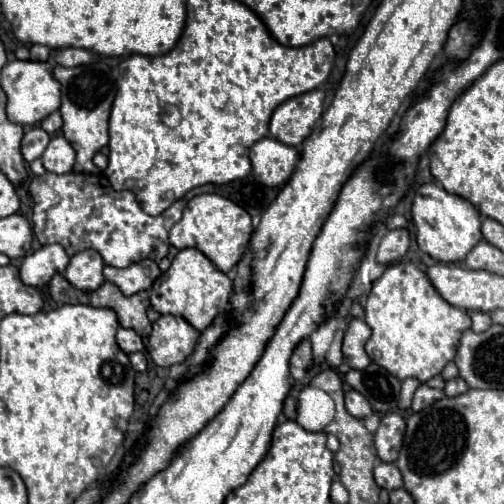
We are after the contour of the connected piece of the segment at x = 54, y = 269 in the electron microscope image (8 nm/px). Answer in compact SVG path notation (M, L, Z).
M46 245L24 257L20 265L20 277L26 285L46 285L56 273L64 273L70 257L62 245Z

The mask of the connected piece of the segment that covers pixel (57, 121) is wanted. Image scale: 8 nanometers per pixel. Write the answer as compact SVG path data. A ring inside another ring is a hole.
M56 111L56 113L48 115L48 117L40 123L40 127L42 127L44 131L48 131L50 135L56 135L56 133L62 129L62 117L60 117L60 113Z

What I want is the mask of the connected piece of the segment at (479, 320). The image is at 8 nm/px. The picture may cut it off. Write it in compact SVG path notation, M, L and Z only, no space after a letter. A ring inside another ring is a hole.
M474 311L474 313L470 313L470 317L472 317L472 331L476 331L476 333L482 333L484 329L488 329L488 325L492 325L488 313Z

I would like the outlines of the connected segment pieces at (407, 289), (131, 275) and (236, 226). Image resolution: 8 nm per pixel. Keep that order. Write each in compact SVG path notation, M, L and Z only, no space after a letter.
M410 261L390 265L384 271L372 285L364 311L364 321L372 329L366 343L368 357L402 381L414 377L426 383L434 375L440 375L444 365L454 359L462 333L470 327L468 313L446 303L428 275Z
M144 259L140 263L124 267L124 269L116 269L110 265L104 267L106 281L112 281L124 295L132 295L132 293L148 289L160 273L162 271L158 269L158 265L150 259Z
M198 195L186 205L182 219L170 229L170 243L176 249L194 247L202 251L222 273L228 273L242 261L244 253L248 251L252 233L252 219L242 207L220 195Z

